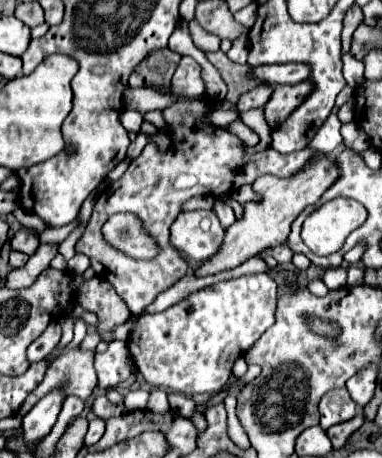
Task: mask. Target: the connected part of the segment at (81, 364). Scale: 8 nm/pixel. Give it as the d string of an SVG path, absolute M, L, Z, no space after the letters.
M78 348L70 350L64 356L58 356L50 364L50 370L46 372L38 388L24 400L18 414L24 416L40 398L50 394L52 390L60 390L64 396L78 396L82 400L88 400L98 384L92 358L94 352L82 352Z

